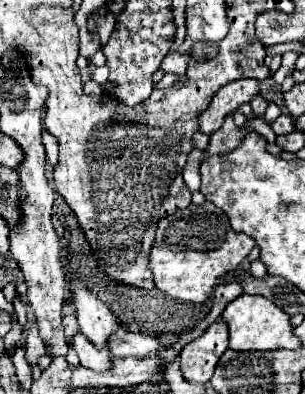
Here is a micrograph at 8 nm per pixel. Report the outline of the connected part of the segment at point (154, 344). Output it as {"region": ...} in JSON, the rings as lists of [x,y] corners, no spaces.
{"region":[[[124,327],[110,337],[110,353],[114,357],[148,357],[162,349],[166,349],[166,345],[162,345],[156,337],[124,331]]]}

